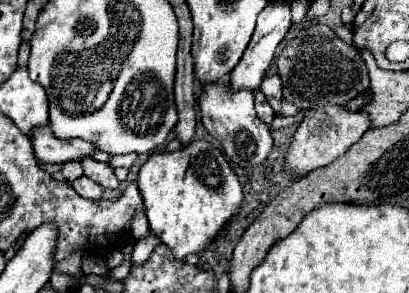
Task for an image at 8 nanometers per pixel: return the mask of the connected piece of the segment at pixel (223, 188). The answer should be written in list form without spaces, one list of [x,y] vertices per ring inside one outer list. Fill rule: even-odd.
[[[192,141],[188,147],[172,151],[172,153],[154,153],[138,173],[138,189],[144,199],[146,217],[150,223],[150,231],[168,245],[176,261],[184,261],[186,255],[202,253],[208,249],[224,231],[224,227],[236,217],[242,205],[242,187],[238,183],[236,173],[228,165],[226,157],[218,147],[208,141]]]

